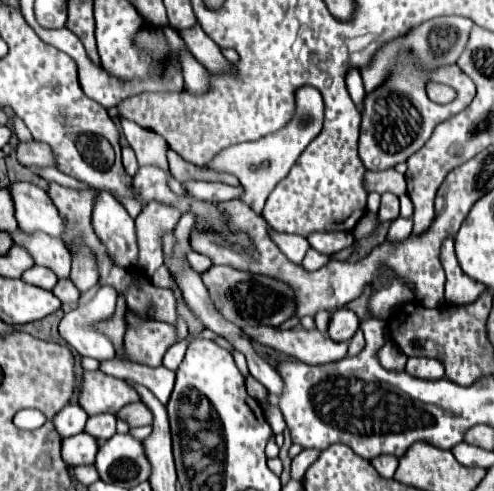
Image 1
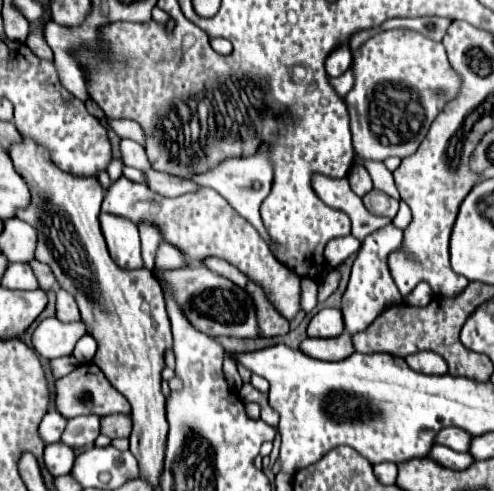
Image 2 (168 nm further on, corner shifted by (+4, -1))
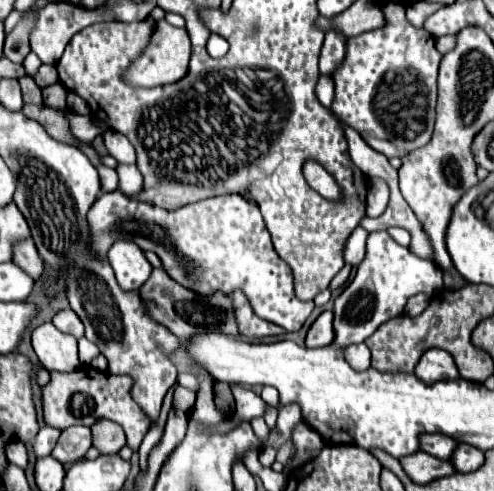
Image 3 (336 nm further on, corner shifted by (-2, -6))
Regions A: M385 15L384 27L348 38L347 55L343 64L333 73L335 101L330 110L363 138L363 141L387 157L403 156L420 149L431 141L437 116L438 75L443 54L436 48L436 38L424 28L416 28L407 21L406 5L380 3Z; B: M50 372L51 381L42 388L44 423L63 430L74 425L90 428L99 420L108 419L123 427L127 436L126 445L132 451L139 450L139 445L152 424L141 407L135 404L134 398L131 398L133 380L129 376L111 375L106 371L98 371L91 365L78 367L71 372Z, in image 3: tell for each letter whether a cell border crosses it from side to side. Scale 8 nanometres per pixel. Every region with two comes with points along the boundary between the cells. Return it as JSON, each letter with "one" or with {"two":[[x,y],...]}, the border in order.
{"A":"one","B":"one"}

